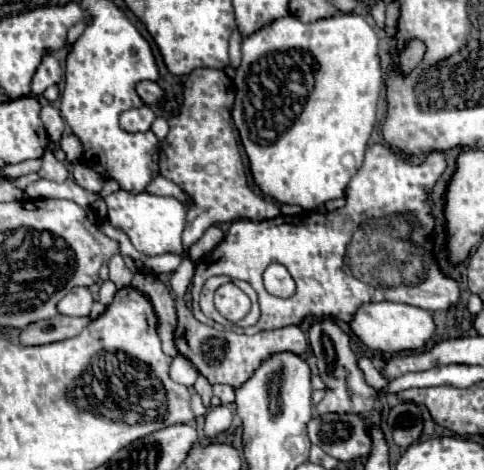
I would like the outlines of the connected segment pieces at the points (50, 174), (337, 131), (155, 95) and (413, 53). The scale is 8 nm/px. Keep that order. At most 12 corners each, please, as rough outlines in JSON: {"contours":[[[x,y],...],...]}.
{"contours":[[[51,142],[43,154],[41,178],[63,182],[69,170],[53,154],[57,142]],[[359,14],[245,36],[259,190],[343,198],[383,88]],[[149,80],[135,86],[145,104],[157,104],[163,100],[163,90]],[[417,40],[409,42],[399,58],[405,72],[421,62],[423,46]]]}

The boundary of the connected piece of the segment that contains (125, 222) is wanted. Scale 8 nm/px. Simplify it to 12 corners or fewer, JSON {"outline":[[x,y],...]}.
{"outline":[[117,190],[107,218],[145,256],[181,254],[187,208]]}

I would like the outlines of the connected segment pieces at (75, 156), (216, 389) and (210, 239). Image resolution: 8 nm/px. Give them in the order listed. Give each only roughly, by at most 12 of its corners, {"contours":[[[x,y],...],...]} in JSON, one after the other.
{"contours":[[[63,134],[59,144],[71,164],[81,160],[83,146],[73,134]],[[215,384],[213,394],[223,406],[235,402],[235,390],[225,384]],[[209,226],[205,234],[191,246],[189,258],[197,262],[211,252],[223,232]]]}

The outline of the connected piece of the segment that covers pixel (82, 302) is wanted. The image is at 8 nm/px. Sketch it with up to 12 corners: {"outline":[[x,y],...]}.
{"outline":[[75,288],[59,302],[65,316],[89,316],[89,288]]}

